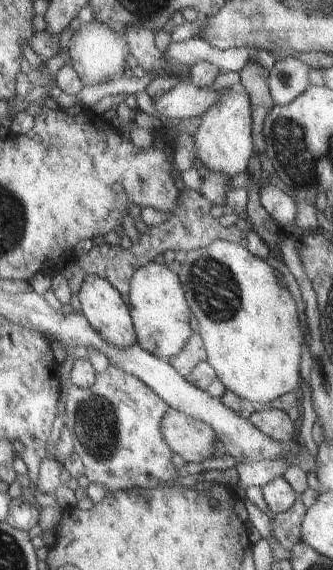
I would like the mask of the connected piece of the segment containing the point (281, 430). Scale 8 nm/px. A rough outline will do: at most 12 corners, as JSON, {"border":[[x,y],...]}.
{"border":[[275,408],[253,411],[251,425],[275,441],[292,441],[295,422]]}

